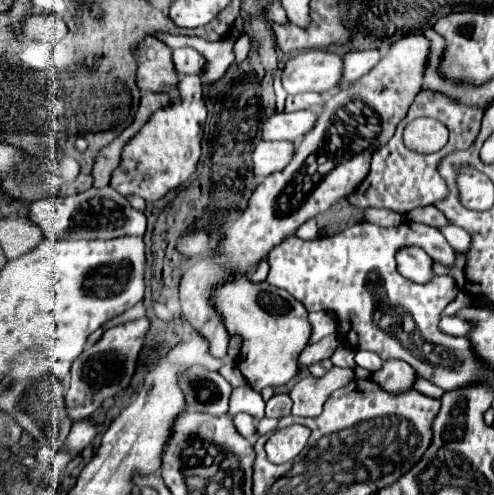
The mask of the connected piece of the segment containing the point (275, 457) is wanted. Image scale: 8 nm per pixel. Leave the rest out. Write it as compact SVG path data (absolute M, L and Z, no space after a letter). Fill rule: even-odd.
M294 424L284 430L272 432L266 442L268 460L274 464L282 464L282 462L292 460L306 446L308 438L310 438L310 430L302 424Z

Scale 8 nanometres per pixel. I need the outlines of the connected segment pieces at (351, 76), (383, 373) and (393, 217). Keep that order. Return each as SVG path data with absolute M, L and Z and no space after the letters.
M362 50L362 52L348 52L344 56L344 82L352 82L368 74L380 62L378 50Z
M386 360L384 366L374 372L372 382L378 384L384 392L390 394L402 394L408 390L414 390L414 382L416 382L416 372L412 370L412 366L408 366L402 360Z
M370 208L368 212L364 212L364 216L366 216L366 222L378 224L378 226L398 226L398 224L404 222L404 216L396 214L392 210L374 210L374 208Z

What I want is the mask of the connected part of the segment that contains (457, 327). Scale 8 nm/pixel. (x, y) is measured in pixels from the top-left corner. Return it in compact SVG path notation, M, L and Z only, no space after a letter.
M444 316L440 320L440 330L452 336L468 336L468 332L472 330L472 322L462 320L458 316Z

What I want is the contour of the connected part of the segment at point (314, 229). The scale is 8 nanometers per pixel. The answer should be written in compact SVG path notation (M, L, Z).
M312 218L312 220L308 220L306 224L302 224L300 228L298 228L298 232L296 232L300 238L304 238L304 240L310 240L310 238L318 238L318 226L316 226L316 220Z

